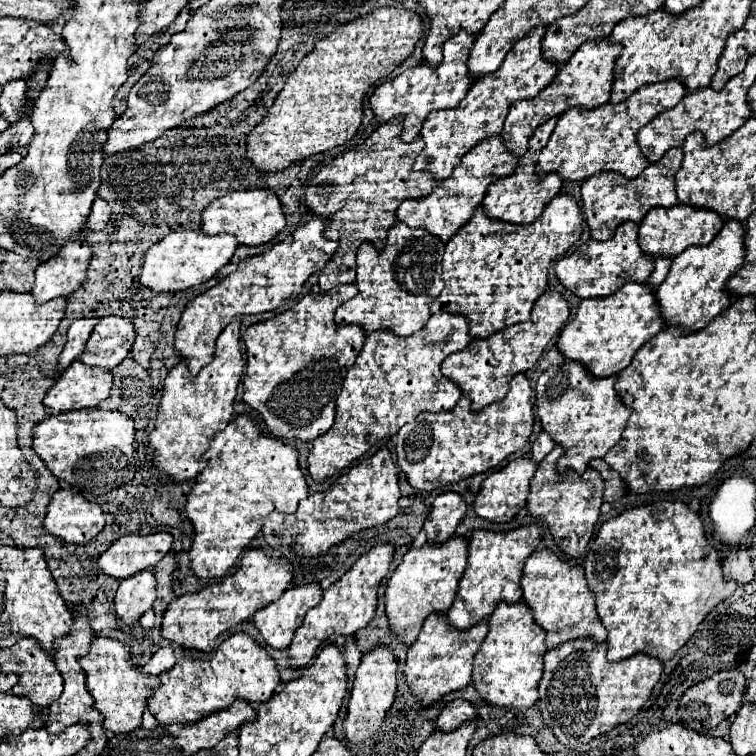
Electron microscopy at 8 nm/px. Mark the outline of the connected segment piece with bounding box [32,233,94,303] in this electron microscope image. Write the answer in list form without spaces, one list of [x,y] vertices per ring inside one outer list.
[[[82,233],[80,239],[68,239],[52,259],[38,265],[36,285],[32,289],[36,303],[46,303],[54,297],[74,293],[86,279],[92,255],[94,251],[86,233]]]

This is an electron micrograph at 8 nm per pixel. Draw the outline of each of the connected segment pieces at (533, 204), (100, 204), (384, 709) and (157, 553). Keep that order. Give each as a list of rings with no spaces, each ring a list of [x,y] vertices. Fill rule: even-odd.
[[[520,163],[520,167],[524,167],[522,171],[516,171],[514,175],[506,177],[506,179],[498,179],[496,183],[492,183],[488,187],[488,193],[482,201],[482,209],[488,217],[498,219],[498,221],[506,221],[506,223],[514,223],[514,225],[528,225],[528,223],[534,223],[540,217],[544,207],[560,191],[562,179],[556,173],[536,175],[532,165],[536,165],[536,163]]]
[[[96,197],[94,203],[92,203],[92,209],[90,209],[90,215],[84,223],[84,229],[86,231],[102,231],[108,225],[108,219],[110,219],[108,203],[104,199]]]
[[[380,645],[374,651],[370,651],[368,655],[362,657],[362,663],[356,671],[356,679],[354,679],[354,687],[350,693],[350,701],[348,701],[348,709],[346,709],[346,719],[344,719],[344,737],[350,743],[364,743],[366,739],[370,739],[380,725],[384,723],[384,717],[388,713],[388,709],[394,703],[396,697],[396,659],[394,653]]]
[[[170,533],[154,535],[124,535],[114,541],[98,559],[98,567],[104,575],[114,579],[128,579],[144,569],[152,569],[172,545]]]

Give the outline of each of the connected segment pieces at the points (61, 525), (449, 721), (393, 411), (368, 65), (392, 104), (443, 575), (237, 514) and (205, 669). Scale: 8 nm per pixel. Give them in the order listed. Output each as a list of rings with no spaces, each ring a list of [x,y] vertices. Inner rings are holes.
[[[58,489],[48,505],[44,527],[66,543],[84,545],[104,529],[104,513],[80,493]]]
[[[456,699],[452,703],[448,703],[440,717],[436,719],[436,725],[440,731],[454,731],[458,729],[462,723],[466,721],[476,721],[478,719],[478,713],[476,709],[468,703],[468,701],[462,701],[462,699]]]
[[[448,313],[432,315],[430,321],[418,333],[414,333],[410,337],[398,337],[392,331],[376,331],[372,335],[366,335],[366,343],[364,343],[356,363],[348,369],[342,393],[336,399],[334,425],[330,427],[328,433],[324,433],[322,437],[318,437],[312,443],[312,449],[308,455],[310,477],[316,483],[324,483],[328,477],[332,477],[340,469],[348,467],[352,461],[356,461],[364,453],[368,453],[378,441],[398,433],[398,429],[402,425],[406,425],[408,421],[416,419],[416,415],[420,415],[424,411],[438,413],[438,411],[452,409],[458,403],[458,399],[462,397],[462,391],[440,373],[440,363],[450,353],[456,353],[456,351],[468,347],[470,341],[472,341],[472,335],[470,335],[468,319],[464,319],[464,315],[448,315]]]
[[[380,7],[362,19],[338,27],[330,37],[318,41],[314,51],[306,55],[302,63],[296,67],[296,71],[288,77],[284,89],[278,93],[274,105],[270,107],[266,119],[260,125],[256,125],[246,137],[246,157],[252,161],[256,169],[276,173],[284,171],[292,163],[304,161],[312,155],[324,153],[332,147],[350,141],[360,127],[362,101],[366,93],[374,85],[390,77],[390,73],[414,53],[414,47],[420,37],[422,19],[404,7]]]
[[[460,31],[458,35],[450,37],[444,43],[444,61],[436,69],[428,67],[426,63],[420,63],[418,67],[406,69],[400,77],[386,81],[380,87],[376,87],[374,95],[370,97],[370,107],[374,111],[374,117],[378,119],[378,125],[384,125],[384,123],[402,115],[404,121],[402,121],[400,137],[402,137],[402,141],[410,143],[418,137],[422,123],[428,117],[428,113],[458,107],[458,103],[464,99],[466,91],[472,85],[472,79],[470,79],[468,67],[466,67],[472,43],[474,43],[474,35]]]
[[[452,537],[444,545],[424,545],[410,549],[402,563],[396,567],[386,583],[386,611],[388,623],[394,635],[404,643],[412,645],[422,629],[422,623],[432,613],[446,613],[456,597],[458,581],[466,569],[468,539]]]
[[[238,415],[224,431],[212,437],[210,449],[206,451],[208,467],[196,477],[196,483],[188,495],[186,515],[194,525],[194,541],[188,551],[190,569],[198,579],[224,577],[236,563],[238,555],[250,545],[250,541],[262,529],[262,519],[272,511],[294,513],[298,503],[308,497],[306,477],[298,467],[298,451],[292,445],[284,445],[274,437],[260,433],[258,423],[246,415]]]
[[[236,633],[220,643],[216,653],[206,659],[180,659],[174,669],[160,673],[162,685],[154,689],[148,699],[150,713],[158,719],[160,725],[172,723],[196,723],[216,711],[228,709],[236,699],[244,699],[248,703],[264,703],[268,701],[280,683],[278,669],[274,659],[262,649],[252,637],[244,633]]]

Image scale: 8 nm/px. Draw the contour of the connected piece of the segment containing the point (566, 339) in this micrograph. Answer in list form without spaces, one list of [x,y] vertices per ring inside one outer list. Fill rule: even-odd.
[[[626,283],[610,297],[584,299],[574,319],[560,331],[556,347],[564,359],[578,361],[588,369],[592,377],[604,379],[618,375],[624,367],[628,367],[634,353],[658,331],[662,331],[662,327],[664,321],[648,285]]]

